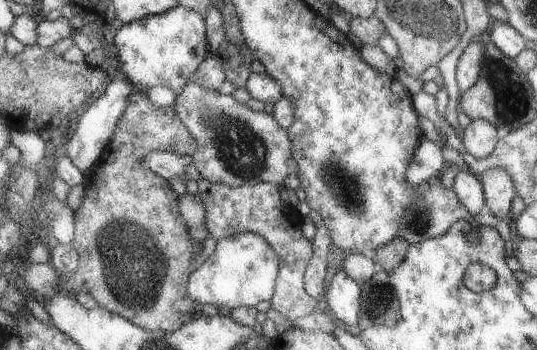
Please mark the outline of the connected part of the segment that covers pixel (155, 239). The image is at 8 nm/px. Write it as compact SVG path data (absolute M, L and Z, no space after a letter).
M139 88L138 91L130 96L128 107L126 111L122 114L119 119L118 125L114 129L114 135L112 139L106 143L106 147L100 153L100 159L95 163L95 166L87 172L88 179L83 187L83 199L74 212L74 224L75 224L75 234L72 240L72 247L76 249L78 255L80 255L80 267L74 275L66 277L63 279L62 290L65 293L69 293L72 296L77 296L79 293L84 291L89 291L96 301L106 309L111 310L114 313L120 314L124 319L128 319L146 329L148 331L160 331L164 333L175 332L176 329L180 329L184 324L197 318L197 313L199 308L196 303L188 297L187 285L192 275L192 261L196 257L202 255L202 248L198 245L192 245L193 239L188 235L188 226L185 222L182 211L180 211L180 197L176 194L176 191L172 189L170 183L166 181L163 177L160 177L158 173L154 173L152 169L147 167L147 159L151 153L155 151L167 151L167 152L177 152L177 153L193 153L197 150L196 138L188 131L188 128L184 125L183 121L178 117L174 106L164 106L158 107L152 104L147 95L147 91L144 88Z

